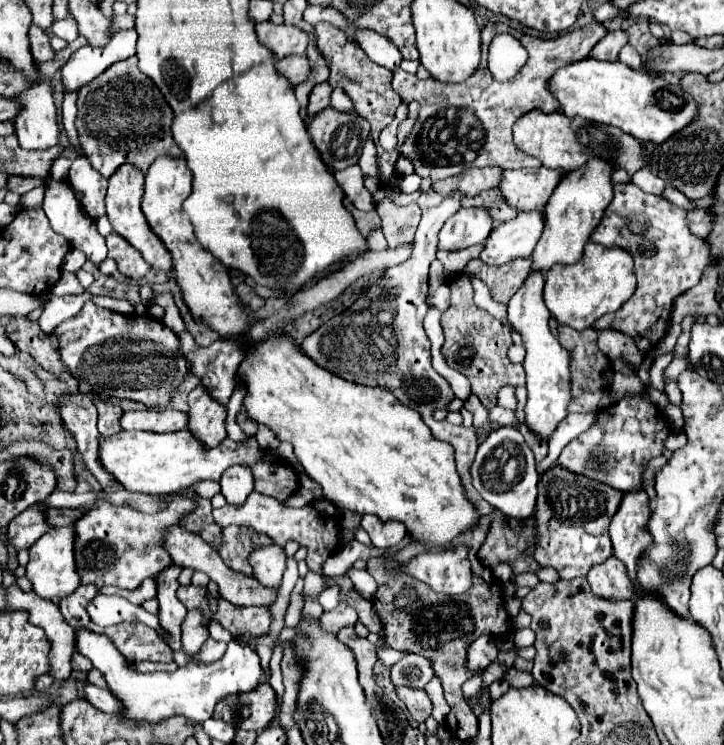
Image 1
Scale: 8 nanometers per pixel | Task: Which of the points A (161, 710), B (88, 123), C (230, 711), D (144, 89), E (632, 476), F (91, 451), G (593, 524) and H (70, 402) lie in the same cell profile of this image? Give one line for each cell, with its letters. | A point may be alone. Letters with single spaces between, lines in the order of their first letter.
A
B D
C
E
F H
G

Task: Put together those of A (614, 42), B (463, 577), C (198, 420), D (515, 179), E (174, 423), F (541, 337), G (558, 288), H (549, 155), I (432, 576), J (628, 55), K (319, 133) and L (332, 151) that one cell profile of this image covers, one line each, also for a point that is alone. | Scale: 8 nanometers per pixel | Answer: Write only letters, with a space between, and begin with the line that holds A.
A
B I
C
D
E
F
G
H
J
K L

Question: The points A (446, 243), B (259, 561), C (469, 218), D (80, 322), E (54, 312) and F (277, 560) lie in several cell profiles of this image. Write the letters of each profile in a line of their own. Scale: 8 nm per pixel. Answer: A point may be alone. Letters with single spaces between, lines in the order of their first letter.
A C
B F
D
E

